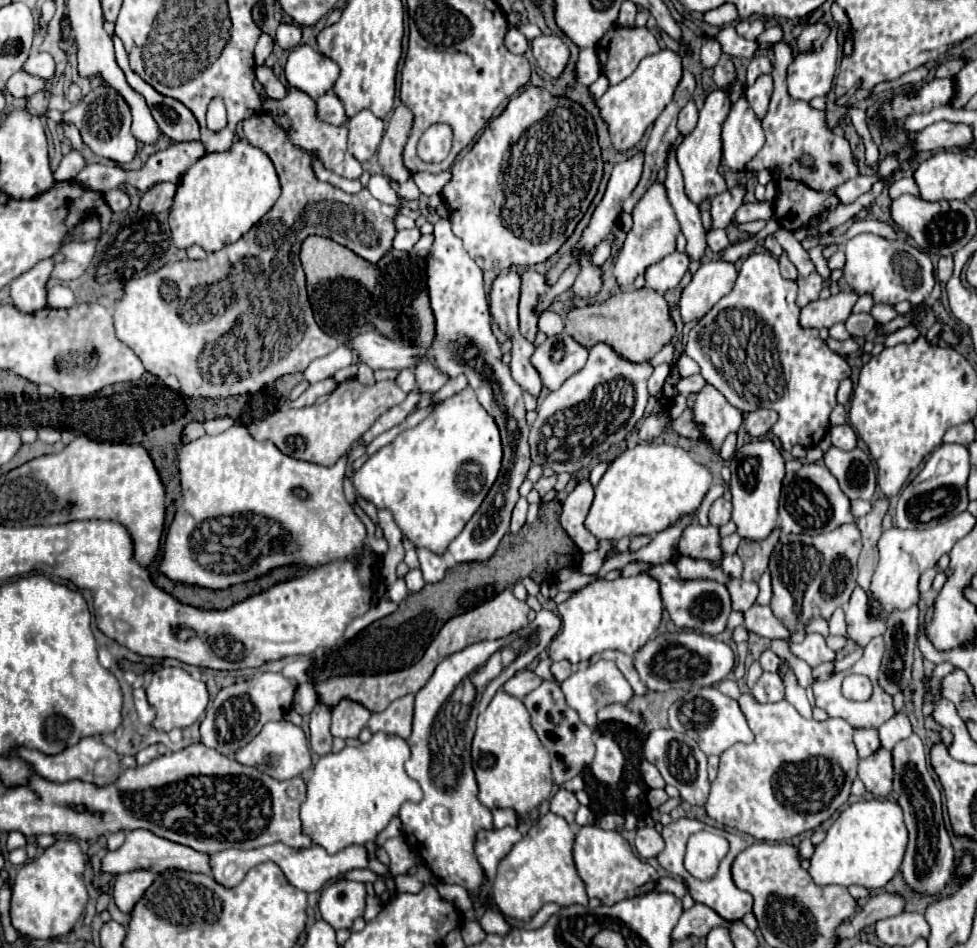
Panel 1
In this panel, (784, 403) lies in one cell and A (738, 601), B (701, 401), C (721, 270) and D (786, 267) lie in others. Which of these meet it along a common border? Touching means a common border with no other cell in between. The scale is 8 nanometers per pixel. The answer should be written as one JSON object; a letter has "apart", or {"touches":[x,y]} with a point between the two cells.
{"A":"apart","B":{"touches":[725,397]},"C":{"touches":[722,296]},"D":{"touches":[782,273]}}

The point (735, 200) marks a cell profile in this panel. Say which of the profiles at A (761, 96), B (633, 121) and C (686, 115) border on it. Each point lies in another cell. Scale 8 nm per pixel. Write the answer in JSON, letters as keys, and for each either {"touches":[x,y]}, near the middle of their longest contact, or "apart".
{"A":"apart","B":"apart","C":"apart"}

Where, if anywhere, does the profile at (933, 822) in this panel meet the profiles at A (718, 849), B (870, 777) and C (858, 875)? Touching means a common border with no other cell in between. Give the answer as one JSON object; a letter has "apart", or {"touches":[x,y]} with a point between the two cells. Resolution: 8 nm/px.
{"A":"apart","B":{"touches":[893,772]},"C":{"touches":[905,828]}}

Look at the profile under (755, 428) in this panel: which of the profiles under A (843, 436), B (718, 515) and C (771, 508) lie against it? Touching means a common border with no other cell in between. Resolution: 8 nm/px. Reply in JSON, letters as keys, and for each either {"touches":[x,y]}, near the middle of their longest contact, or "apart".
{"A":"apart","B":"apart","C":{"touches":[756,438]}}

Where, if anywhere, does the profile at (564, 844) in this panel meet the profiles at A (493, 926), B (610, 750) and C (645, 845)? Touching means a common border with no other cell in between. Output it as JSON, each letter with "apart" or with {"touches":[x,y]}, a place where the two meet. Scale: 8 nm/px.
{"A":{"touches":[499,911]},"B":"apart","C":"apart"}

